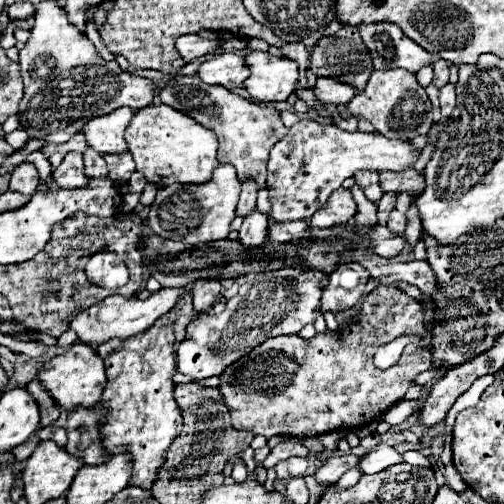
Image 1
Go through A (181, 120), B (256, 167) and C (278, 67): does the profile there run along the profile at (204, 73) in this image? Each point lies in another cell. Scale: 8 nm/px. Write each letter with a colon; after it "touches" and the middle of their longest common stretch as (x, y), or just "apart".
A: apart
B: touches (213, 84)
C: touches (248, 67)

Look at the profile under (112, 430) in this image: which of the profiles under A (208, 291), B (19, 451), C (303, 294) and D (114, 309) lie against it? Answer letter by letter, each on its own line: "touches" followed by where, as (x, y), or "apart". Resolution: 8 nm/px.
A: touches (191, 302)
B: apart
C: touches (180, 342)
D: touches (157, 319)

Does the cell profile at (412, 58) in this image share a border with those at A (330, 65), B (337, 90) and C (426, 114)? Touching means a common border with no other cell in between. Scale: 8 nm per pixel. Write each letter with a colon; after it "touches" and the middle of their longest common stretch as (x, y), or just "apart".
A: touches (366, 47)
B: apart
C: touches (396, 67)

